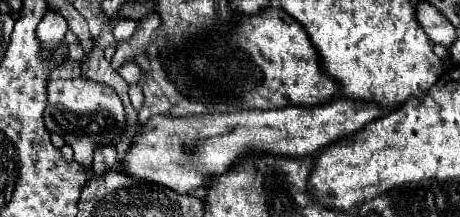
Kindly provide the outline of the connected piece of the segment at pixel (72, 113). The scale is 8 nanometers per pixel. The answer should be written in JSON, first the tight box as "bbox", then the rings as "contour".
{"bbox":[43,78,127,166],"contour":[[[67,78],[67,80],[51,80],[47,84],[49,104],[45,108],[43,120],[51,134],[59,134],[65,144],[69,144],[75,152],[75,162],[83,166],[91,166],[93,152],[99,146],[117,144],[123,134],[127,134],[127,118],[125,108],[117,92],[101,82],[91,78]]]}

